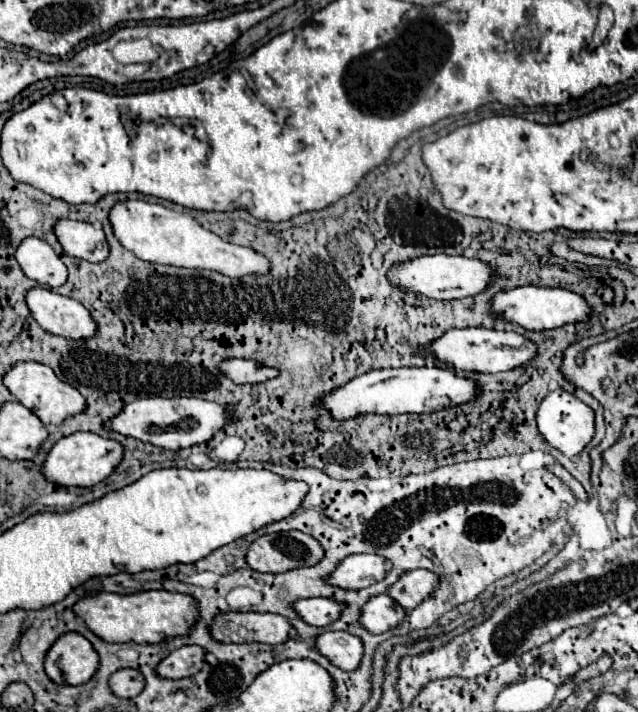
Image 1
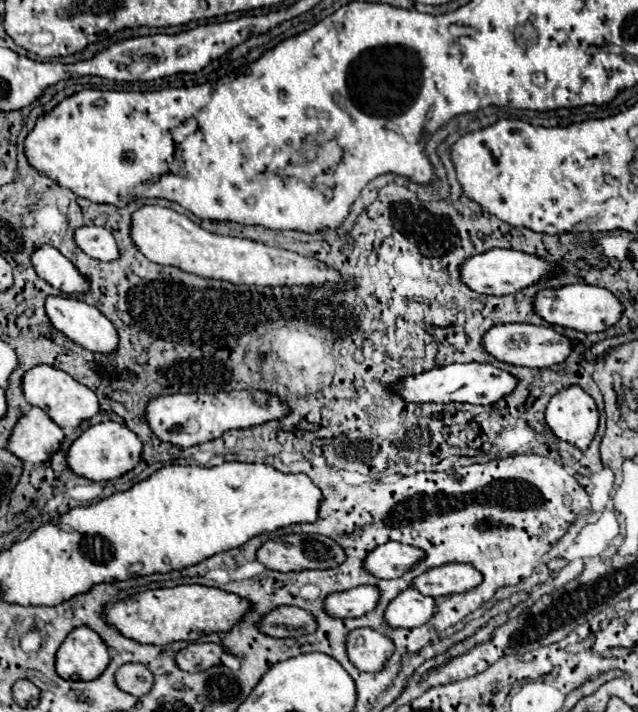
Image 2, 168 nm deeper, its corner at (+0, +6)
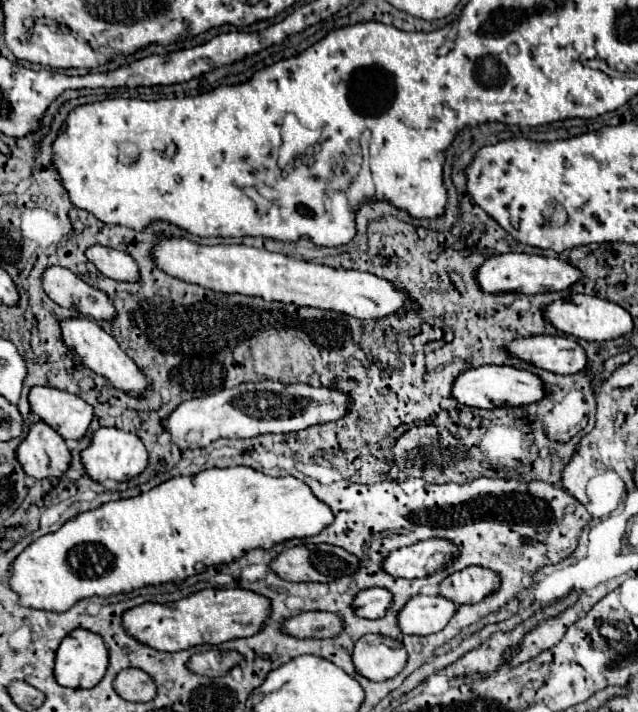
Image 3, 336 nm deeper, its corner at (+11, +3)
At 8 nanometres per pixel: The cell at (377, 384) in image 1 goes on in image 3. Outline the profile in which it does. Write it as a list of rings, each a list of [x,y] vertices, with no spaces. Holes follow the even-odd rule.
[[[489,364],[489,366],[481,366],[481,368],[473,368],[473,370],[463,372],[453,384],[453,396],[461,404],[491,410],[497,406],[525,406],[525,404],[533,404],[537,400],[543,400],[545,386],[543,386],[543,380],[529,370]]]

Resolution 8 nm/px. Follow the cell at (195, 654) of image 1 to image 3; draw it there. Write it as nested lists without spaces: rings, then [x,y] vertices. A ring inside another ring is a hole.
[[[209,650],[191,656],[189,670],[199,676],[221,676],[229,672],[231,668],[239,666],[243,656],[239,652],[221,652],[221,650]]]

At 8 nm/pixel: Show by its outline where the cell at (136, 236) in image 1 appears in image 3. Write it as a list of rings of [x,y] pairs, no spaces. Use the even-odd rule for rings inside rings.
[[[161,238],[153,250],[155,264],[183,282],[191,282],[213,292],[259,296],[273,302],[291,302],[297,306],[313,306],[321,310],[341,312],[359,320],[379,320],[389,314],[407,314],[417,310],[407,290],[399,290],[393,282],[371,272],[337,270],[313,262],[297,260],[285,254],[273,254],[251,246],[199,246],[185,238]]]

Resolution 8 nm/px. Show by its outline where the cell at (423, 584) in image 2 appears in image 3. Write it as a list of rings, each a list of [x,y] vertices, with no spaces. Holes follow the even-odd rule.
[[[469,566],[461,572],[447,576],[441,586],[439,594],[453,600],[457,606],[461,604],[477,604],[485,596],[493,594],[501,584],[497,572],[481,566]]]

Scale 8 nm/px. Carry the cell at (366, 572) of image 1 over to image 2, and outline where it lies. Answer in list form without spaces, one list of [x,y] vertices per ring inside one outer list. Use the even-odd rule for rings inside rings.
[[[388,541],[372,549],[372,553],[368,553],[362,565],[368,573],[372,573],[378,579],[396,579],[402,577],[422,557],[424,553],[418,547]]]

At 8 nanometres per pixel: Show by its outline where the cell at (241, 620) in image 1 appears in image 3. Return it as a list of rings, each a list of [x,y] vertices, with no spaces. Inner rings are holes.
[[[301,612],[283,624],[283,630],[295,638],[333,638],[341,632],[343,618],[335,612]]]

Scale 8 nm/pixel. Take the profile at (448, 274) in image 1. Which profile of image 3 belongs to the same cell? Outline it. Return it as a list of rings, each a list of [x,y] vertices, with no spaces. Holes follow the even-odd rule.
[[[513,252],[487,258],[485,264],[477,270],[477,282],[481,284],[485,292],[491,292],[491,294],[497,294],[497,292],[515,292],[515,294],[557,292],[557,290],[571,288],[581,278],[583,278],[583,272],[565,260],[535,256],[535,254],[513,254]]]

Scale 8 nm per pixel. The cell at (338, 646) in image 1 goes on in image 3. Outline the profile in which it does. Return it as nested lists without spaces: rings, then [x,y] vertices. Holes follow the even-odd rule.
[[[381,634],[363,636],[353,650],[353,662],[359,674],[373,682],[397,676],[407,664],[407,650],[399,640]]]

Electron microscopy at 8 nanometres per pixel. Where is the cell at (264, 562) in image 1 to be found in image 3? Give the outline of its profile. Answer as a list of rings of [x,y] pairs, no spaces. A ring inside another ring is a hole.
[[[309,544],[309,546],[293,546],[285,550],[269,566],[275,574],[279,574],[283,580],[289,582],[333,582],[341,576],[357,572],[361,560],[357,560],[357,556],[349,554],[347,550],[331,544]]]

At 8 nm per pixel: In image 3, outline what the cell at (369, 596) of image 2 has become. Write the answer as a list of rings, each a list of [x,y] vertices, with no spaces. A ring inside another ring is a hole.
[[[369,588],[369,590],[363,590],[363,592],[357,594],[357,598],[353,602],[353,608],[355,608],[357,616],[377,620],[377,618],[385,616],[391,602],[393,602],[393,594],[389,590]]]

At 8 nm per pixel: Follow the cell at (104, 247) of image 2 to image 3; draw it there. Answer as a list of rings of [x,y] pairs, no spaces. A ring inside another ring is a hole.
[[[91,246],[87,250],[87,258],[107,278],[113,278],[117,282],[137,282],[137,280],[141,280],[137,262],[125,252],[105,248],[105,246]]]

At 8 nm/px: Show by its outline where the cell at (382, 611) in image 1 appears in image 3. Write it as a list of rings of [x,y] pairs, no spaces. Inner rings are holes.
[[[413,596],[399,614],[399,628],[403,634],[429,636],[445,628],[457,606],[445,596]]]

